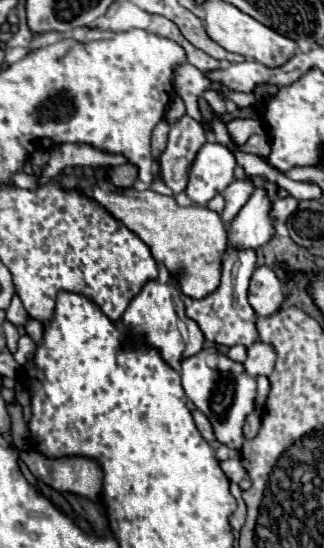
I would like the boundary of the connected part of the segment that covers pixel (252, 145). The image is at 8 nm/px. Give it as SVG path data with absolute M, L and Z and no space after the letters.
M250 136L250 140L244 146L236 146L236 148L250 152L250 154L266 156L268 154L268 138L266 136Z

